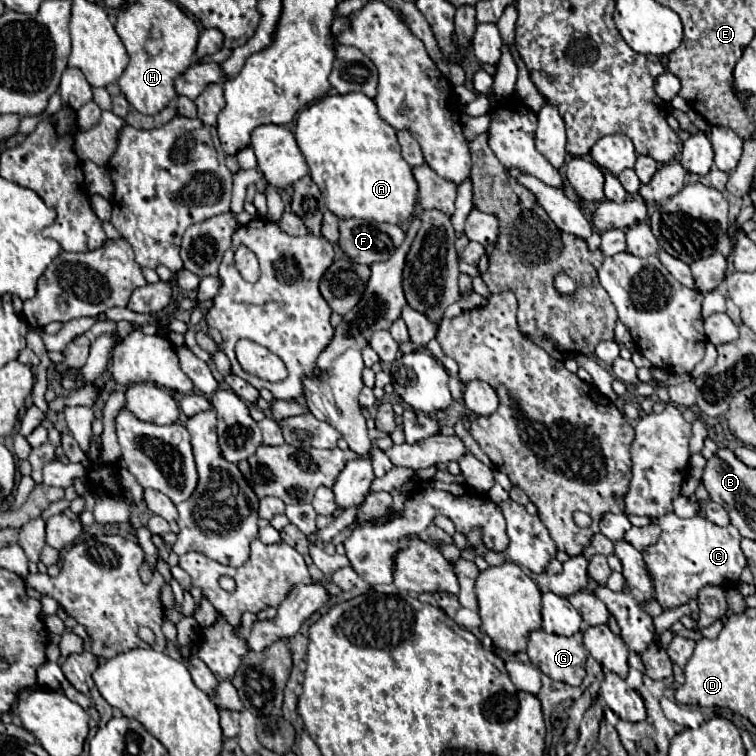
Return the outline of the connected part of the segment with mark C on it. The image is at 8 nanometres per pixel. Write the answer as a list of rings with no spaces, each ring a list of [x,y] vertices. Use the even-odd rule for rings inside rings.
[[[674,512],[658,518],[658,526],[662,530],[660,538],[656,544],[646,546],[642,558],[654,586],[654,598],[664,610],[678,608],[696,598],[698,590],[706,584],[720,584],[726,588],[738,584],[740,572],[746,566],[746,556],[740,550],[742,536],[736,526],[716,526],[700,514],[694,518],[678,518]]]

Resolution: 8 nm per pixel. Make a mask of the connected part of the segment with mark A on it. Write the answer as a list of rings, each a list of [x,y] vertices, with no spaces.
[[[362,92],[350,94],[328,94],[304,110],[300,110],[294,130],[298,148],[302,150],[312,180],[320,186],[326,208],[338,218],[372,218],[388,224],[402,224],[410,220],[418,204],[418,182],[414,180],[412,168],[402,158],[402,150],[396,138],[396,130],[378,116],[376,104]]]

